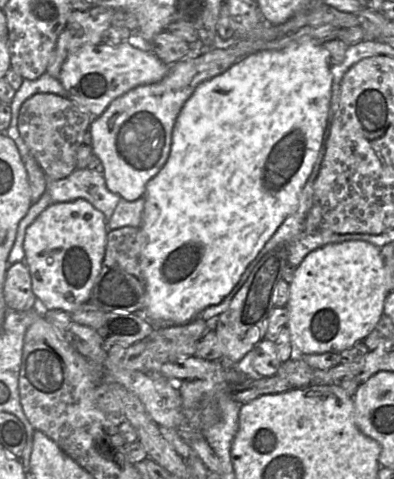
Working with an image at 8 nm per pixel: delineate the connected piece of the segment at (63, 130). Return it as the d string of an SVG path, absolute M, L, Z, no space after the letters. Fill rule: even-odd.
M38 93L28 98L22 104L20 112L19 112L19 117L18 117L18 129L19 129L20 135L23 138L24 142L26 143L27 147L29 148L31 155L36 159L39 166L44 171L48 180L60 180L60 179L66 178L77 168L76 167L77 152L78 152L78 149L82 145L84 145L83 144L84 134L86 133L86 131L88 130L92 122L92 117L99 117L99 116L92 116L87 111L79 107L72 100L65 98L65 97L61 97L56 94Z

